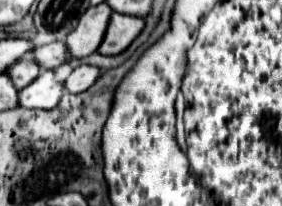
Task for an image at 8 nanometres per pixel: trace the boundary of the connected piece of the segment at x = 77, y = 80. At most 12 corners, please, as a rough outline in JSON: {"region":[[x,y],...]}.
{"region":[[79,65],[65,79],[69,93],[87,91],[101,69]]}

